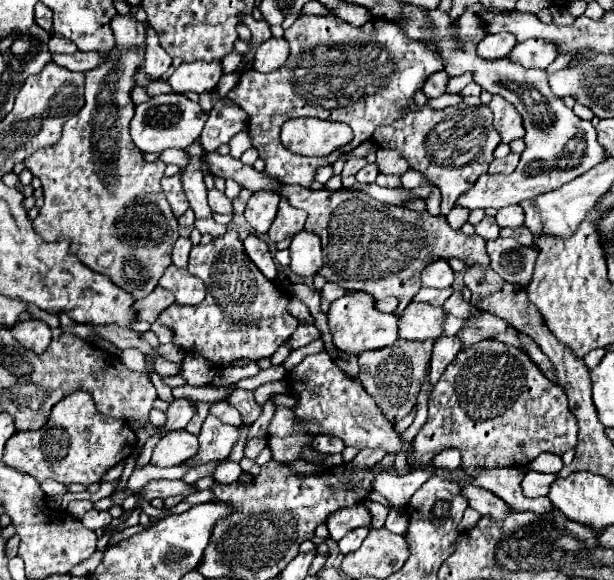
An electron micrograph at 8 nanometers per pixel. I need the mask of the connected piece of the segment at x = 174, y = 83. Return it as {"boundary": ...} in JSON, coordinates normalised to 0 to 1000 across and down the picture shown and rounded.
{"boundary":[[[345,103],[345,107],[296,107],[283,128],[277,131],[274,145],[283,152],[283,159],[342,159],[352,152],[358,131],[362,131],[362,114],[358,103]]]}

